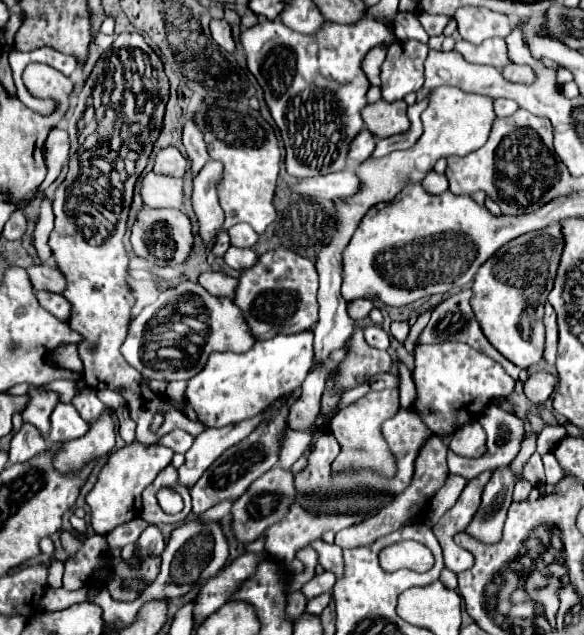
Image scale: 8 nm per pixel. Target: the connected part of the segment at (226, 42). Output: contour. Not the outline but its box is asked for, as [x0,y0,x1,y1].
[211,20,235,52]

